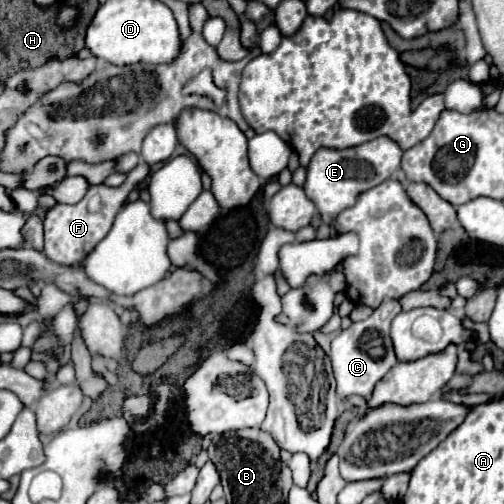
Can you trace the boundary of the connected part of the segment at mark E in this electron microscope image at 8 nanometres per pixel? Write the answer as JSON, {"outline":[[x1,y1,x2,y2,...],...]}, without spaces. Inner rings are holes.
{"outline":[[386,135,366,141,362,145,356,145,356,147,348,147,348,149,320,147,312,155,306,167,304,193,316,205,318,213,322,215,322,221,332,225,332,221,338,217,340,211,354,205,358,193,362,193,364,189,376,187,380,181,390,179,392,173,400,167,400,159,402,159,400,145]]}

